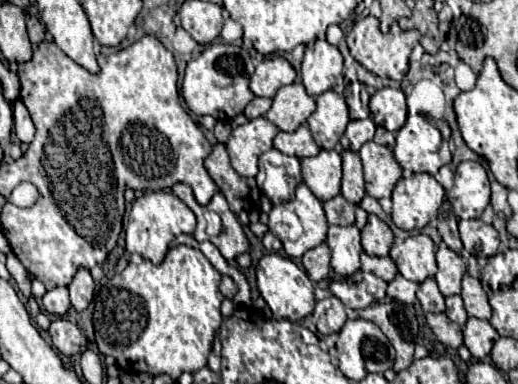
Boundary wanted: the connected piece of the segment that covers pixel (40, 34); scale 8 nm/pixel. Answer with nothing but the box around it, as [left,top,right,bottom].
[27,17,45,43]

